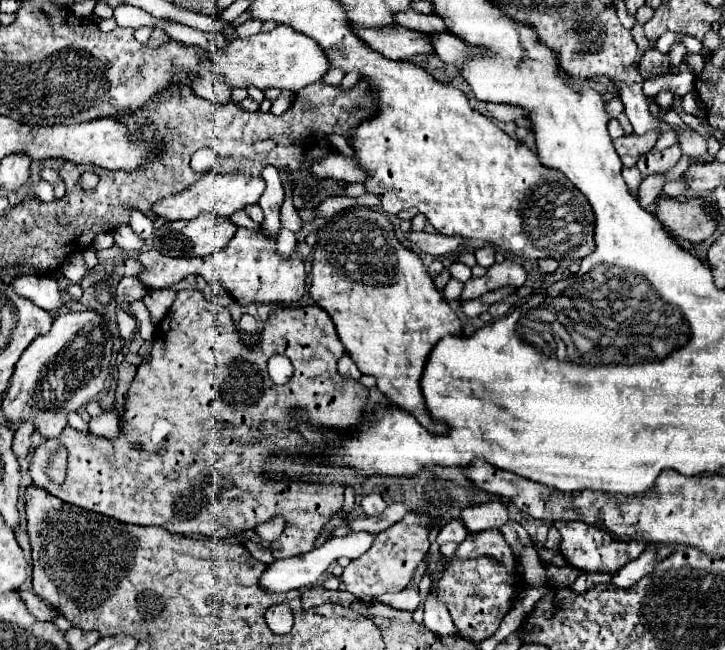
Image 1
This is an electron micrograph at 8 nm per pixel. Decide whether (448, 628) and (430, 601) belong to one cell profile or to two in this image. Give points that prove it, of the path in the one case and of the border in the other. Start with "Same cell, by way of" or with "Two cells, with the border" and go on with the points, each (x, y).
Same cell, by way of (445, 617)

